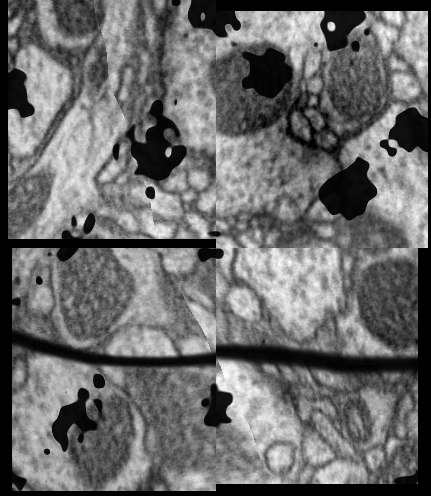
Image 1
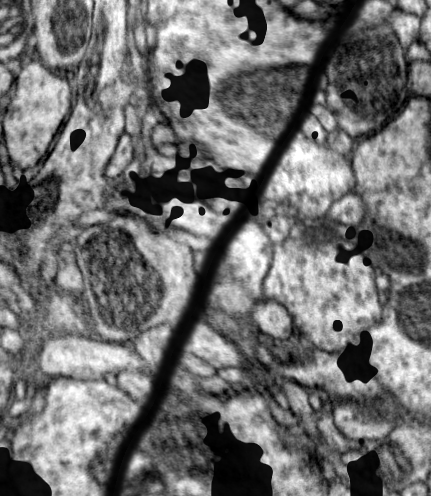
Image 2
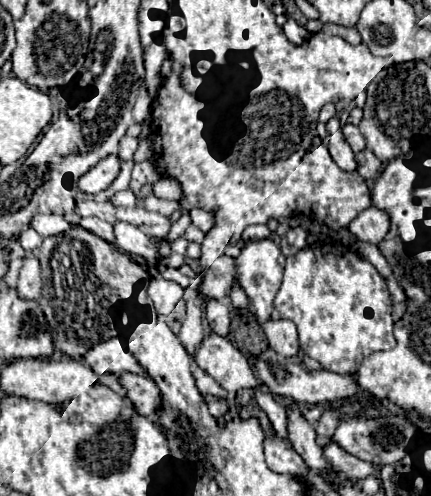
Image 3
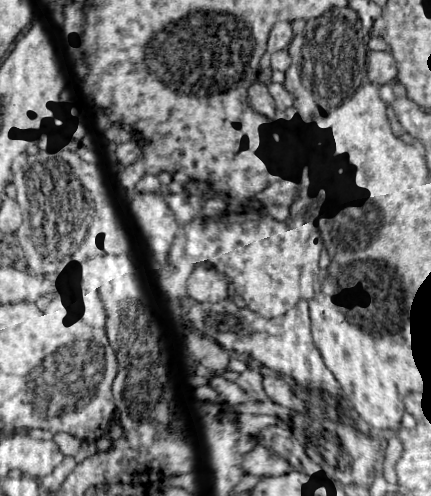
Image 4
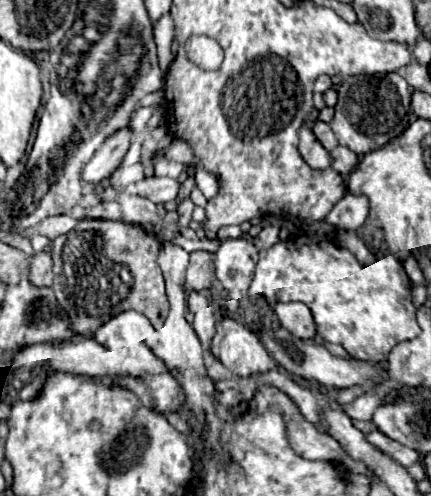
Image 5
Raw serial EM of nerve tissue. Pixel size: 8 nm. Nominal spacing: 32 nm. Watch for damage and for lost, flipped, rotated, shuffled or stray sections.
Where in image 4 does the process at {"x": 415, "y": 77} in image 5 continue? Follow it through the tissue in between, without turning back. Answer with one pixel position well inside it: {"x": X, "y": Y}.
{"x": 370, "y": 12}

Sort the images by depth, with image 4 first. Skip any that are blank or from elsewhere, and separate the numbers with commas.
4, 1, 2, 3, 5

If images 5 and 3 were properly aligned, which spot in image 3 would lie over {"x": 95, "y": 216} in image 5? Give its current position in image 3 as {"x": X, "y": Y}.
{"x": 85, "y": 226}

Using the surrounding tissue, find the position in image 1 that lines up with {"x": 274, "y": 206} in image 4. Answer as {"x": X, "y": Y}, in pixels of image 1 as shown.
{"x": 319, "y": 224}

